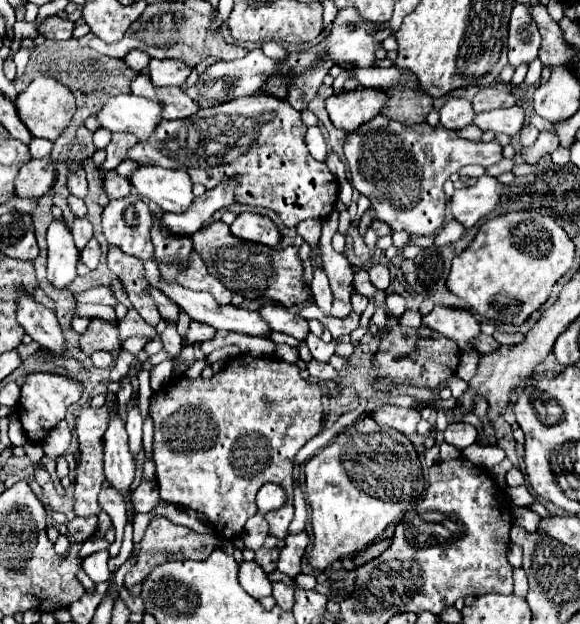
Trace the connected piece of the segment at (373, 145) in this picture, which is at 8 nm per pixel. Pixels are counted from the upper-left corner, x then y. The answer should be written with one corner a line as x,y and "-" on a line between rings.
376,115
346,137
344,155
352,173
352,185
358,189
358,193
370,199
376,219
384,221
392,231
406,231
412,235
434,235
444,225
444,181
448,181
450,175
464,165
482,165
486,169
498,163
502,159
502,147
496,141
474,143
468,139
460,139
454,131
444,129
442,125
438,125
436,129
432,129
428,123
406,127
398,121
388,119
386,115

